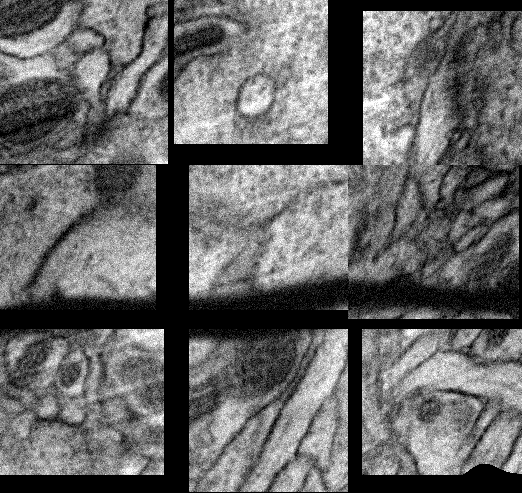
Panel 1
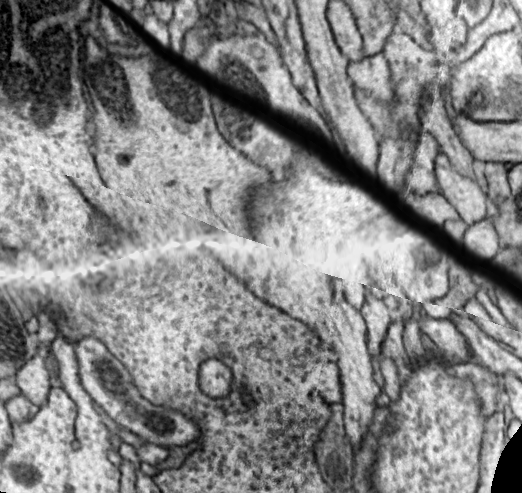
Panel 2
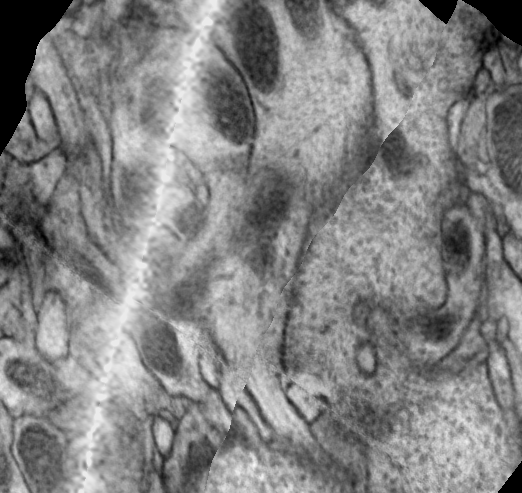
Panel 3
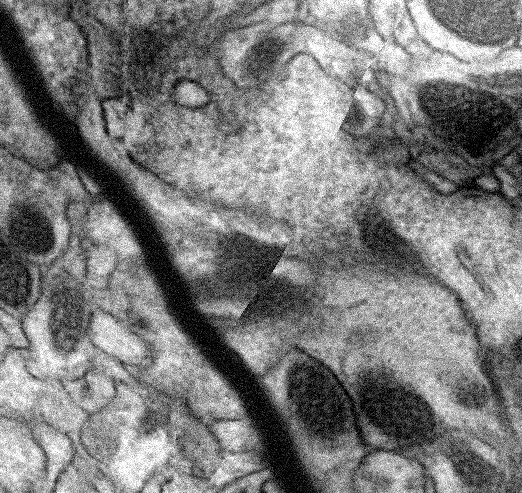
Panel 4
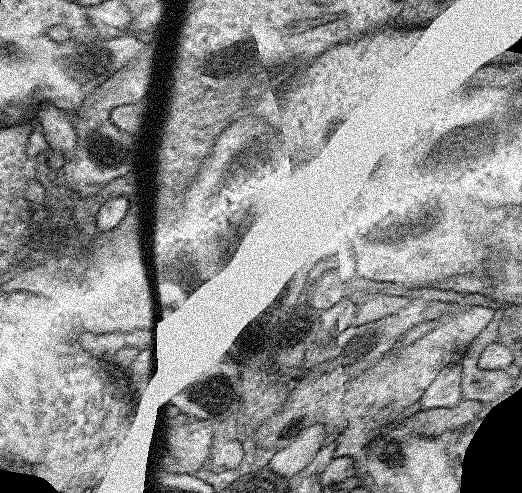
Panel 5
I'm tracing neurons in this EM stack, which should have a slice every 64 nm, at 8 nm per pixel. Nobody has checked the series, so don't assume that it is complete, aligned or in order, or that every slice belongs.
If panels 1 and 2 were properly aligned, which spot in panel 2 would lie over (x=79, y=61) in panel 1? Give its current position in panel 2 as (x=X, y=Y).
(x=18, y=382)

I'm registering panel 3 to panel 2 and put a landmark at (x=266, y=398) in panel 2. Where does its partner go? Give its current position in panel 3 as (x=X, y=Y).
(x=356, y=373)

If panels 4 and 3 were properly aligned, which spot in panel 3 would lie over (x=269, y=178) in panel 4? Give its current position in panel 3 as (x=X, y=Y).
(x=340, y=246)

